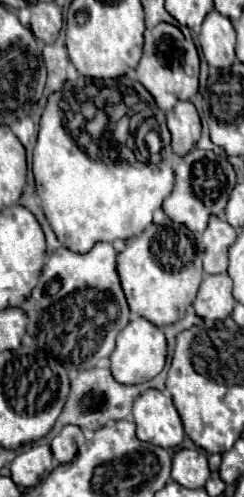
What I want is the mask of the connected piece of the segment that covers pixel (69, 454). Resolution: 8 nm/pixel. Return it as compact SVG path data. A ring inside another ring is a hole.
M66 425L60 435L52 441L52 453L58 459L58 463L70 463L78 451L78 447L84 443L84 433L76 425Z

